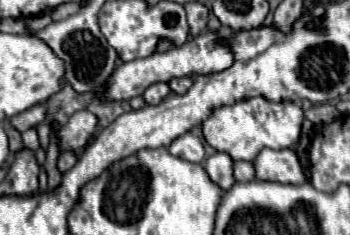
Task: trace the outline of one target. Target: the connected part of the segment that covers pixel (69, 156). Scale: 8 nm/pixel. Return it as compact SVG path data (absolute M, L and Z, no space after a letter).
M65 150L65 152L61 152L57 166L59 166L61 172L67 172L69 168L75 166L75 162L77 162L77 154L73 150Z

